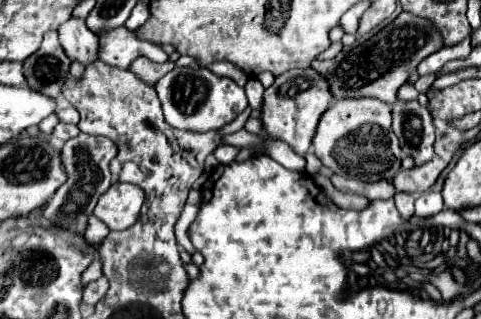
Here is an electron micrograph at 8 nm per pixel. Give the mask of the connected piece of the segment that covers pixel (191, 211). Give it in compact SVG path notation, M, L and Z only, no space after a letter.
M191 189L187 197L187 203L185 203L185 209L183 209L183 213L181 213L181 217L179 217L177 225L175 225L177 243L179 243L179 247L187 249L187 253L195 253L195 247L191 245L191 239L189 239L187 229L195 221L197 211L199 211L199 205L201 205L201 191Z

